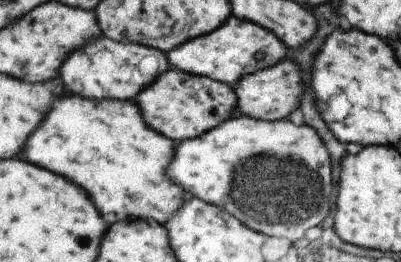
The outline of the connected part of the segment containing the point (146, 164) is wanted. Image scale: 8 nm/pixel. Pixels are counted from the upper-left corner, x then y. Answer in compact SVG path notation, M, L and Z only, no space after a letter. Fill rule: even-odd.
M68 95L54 105L48 119L32 133L20 157L84 187L108 225L130 217L154 219L163 225L188 197L166 175L176 145L146 123L141 107L132 100L100 100L96 105L92 99Z

